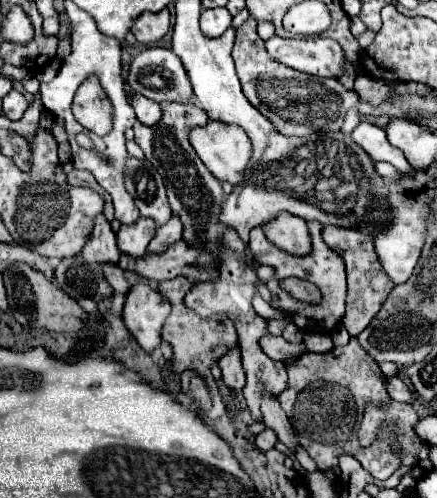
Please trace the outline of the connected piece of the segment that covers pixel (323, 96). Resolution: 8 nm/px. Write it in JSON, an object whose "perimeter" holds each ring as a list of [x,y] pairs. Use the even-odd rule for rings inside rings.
{"perimeter":[[[249,18],[235,34],[235,44],[233,44],[233,60],[235,60],[235,70],[241,82],[241,88],[247,96],[247,100],[261,110],[265,116],[269,116],[269,120],[273,122],[273,126],[283,134],[283,136],[309,136],[309,134],[317,134],[317,132],[339,132],[343,126],[343,118],[347,114],[349,108],[357,106],[359,96],[353,90],[345,90],[343,84],[337,78],[317,78],[317,76],[309,76],[303,72],[297,72],[293,68],[287,68],[279,62],[275,62],[267,50],[265,50],[265,42],[259,38],[257,34],[257,22],[253,22],[253,18]]]}

